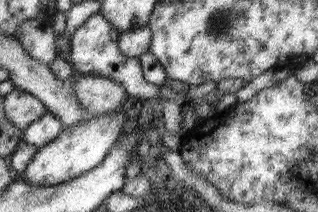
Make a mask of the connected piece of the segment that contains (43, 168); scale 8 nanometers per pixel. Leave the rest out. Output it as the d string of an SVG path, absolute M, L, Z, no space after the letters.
M119 109L116 112L98 114L80 120L74 128L64 127L64 130L59 133L59 137L38 148L36 155L32 157L32 161L19 175L19 178L30 184L50 186L64 183L74 177L80 177L80 174L96 169L122 136L126 119L126 112Z

